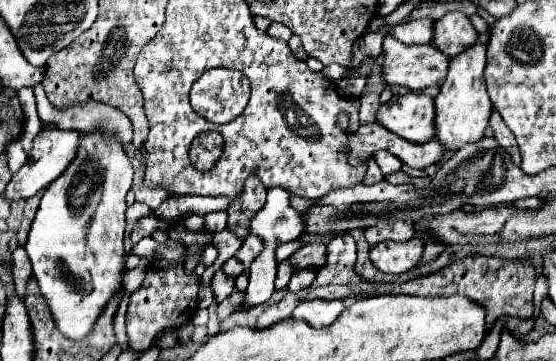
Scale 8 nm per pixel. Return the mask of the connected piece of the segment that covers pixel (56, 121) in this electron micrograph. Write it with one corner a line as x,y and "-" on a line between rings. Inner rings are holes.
36,85
33,91
37,113
44,123
56,125
60,129
72,129
72,131
78,131
78,129
94,131
96,125
100,125
108,133
116,133
122,145
132,141
130,121
118,109
108,107
104,103
86,103
86,105
74,105
68,109
56,109
46,97
42,85

